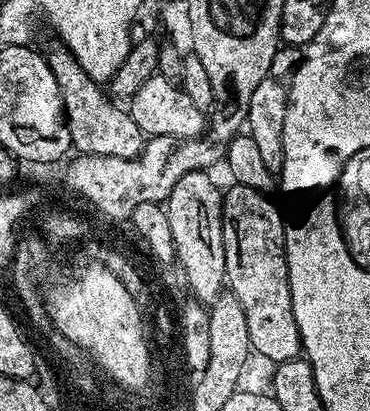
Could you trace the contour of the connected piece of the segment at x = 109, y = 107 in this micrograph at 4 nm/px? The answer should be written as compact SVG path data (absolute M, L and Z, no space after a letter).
M52 40L48 50L46 49L46 57L50 72L54 72L54 80L58 80L72 150L77 155L93 154L94 156L122 156L123 158L135 158L140 154L146 141L142 128L134 124L131 113L125 107L123 110L120 107L123 105L109 97L106 90L106 95L104 95L104 90L100 87L103 85L84 71L82 64L78 64L78 60L68 51L68 47L59 40Z

